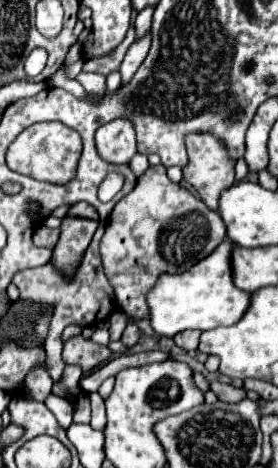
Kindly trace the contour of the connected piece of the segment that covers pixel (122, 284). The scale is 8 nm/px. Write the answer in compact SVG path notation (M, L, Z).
M150 167L136 189L116 203L106 233L100 241L104 273L114 287L118 307L134 319L148 319L146 295L162 273L182 273L208 257L226 239L226 227L216 211L210 211L188 189L166 177L166 167Z

